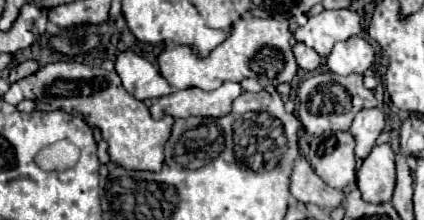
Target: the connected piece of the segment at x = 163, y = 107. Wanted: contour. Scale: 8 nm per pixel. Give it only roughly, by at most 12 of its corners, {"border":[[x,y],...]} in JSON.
{"border":[[237,82],[205,92],[175,90],[151,106],[153,118],[231,112],[241,94]]}

